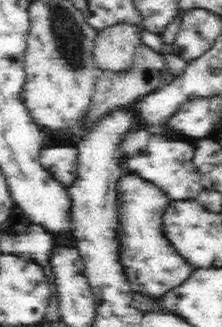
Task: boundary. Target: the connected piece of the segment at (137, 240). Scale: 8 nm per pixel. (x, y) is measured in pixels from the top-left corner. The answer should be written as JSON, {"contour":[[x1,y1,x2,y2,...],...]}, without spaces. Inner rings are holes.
{"contour":[[126,171,119,183,120,193,120,239,122,239,122,261,126,265,128,279,132,290,146,290,146,293,164,292,180,284,192,270,193,266,176,250,174,243,166,238,164,216,174,200,154,182,145,180,136,171]]}

